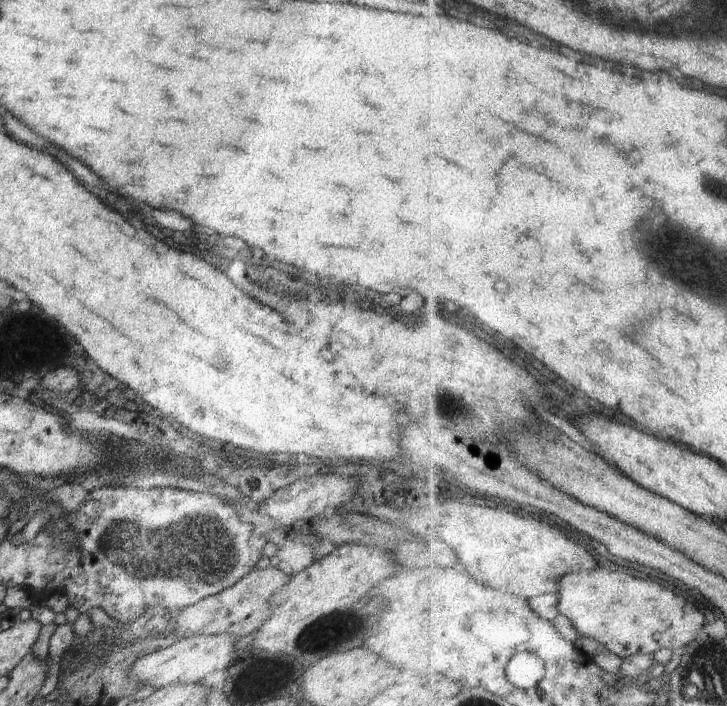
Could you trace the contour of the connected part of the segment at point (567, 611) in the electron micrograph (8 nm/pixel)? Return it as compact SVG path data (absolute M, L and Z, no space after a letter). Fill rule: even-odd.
M591 570L574 572L560 580L560 610L568 617L581 636L596 638L604 648L622 659L646 652L654 654L658 650L677 650L686 648L698 640L706 628L706 616L702 612L674 594L670 588L664 588L654 580L640 580L628 576L626 572L610 570ZM640 606L640 632L638 620L634 622L634 610Z

